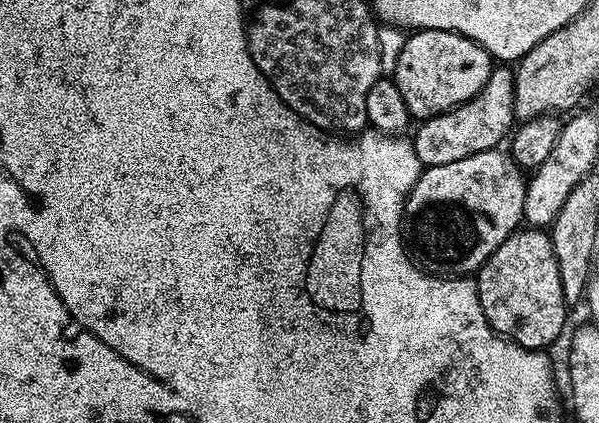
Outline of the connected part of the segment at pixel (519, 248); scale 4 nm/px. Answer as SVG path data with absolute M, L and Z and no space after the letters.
M527 227L513 232L476 272L476 283L484 318L498 335L514 341L521 348L546 350L561 334L562 327L566 324L568 302L564 298L564 286L549 231L541 230L539 227Z

